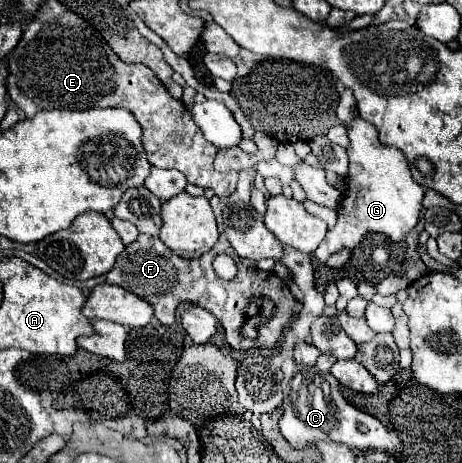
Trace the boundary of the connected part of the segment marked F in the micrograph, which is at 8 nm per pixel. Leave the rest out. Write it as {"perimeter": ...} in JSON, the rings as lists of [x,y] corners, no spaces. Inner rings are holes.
{"perimeter":[[[140,234],[116,258],[114,268],[106,274],[106,282],[122,286],[122,288],[138,294],[146,302],[150,302],[154,306],[154,310],[156,310],[156,318],[164,326],[171,326],[175,322],[176,308],[178,308],[178,304],[182,300],[190,300],[190,302],[210,310],[220,320],[220,324],[224,326],[226,342],[234,350],[274,348],[282,340],[284,328],[288,326],[292,316],[300,312],[300,304],[296,302],[296,298],[288,290],[288,286],[272,272],[264,272],[264,270],[258,270],[258,268],[244,268],[244,264],[236,256],[236,252],[232,250],[232,246],[230,246],[230,242],[228,242],[228,238],[224,234],[220,234],[218,244],[210,252],[206,252],[202,258],[194,258],[194,260],[180,258],[170,248],[166,248],[166,244],[160,238]],[[218,254],[228,254],[228,256],[232,256],[236,260],[238,274],[232,280],[222,280],[222,278],[216,276],[216,272],[212,268],[212,260]],[[182,290],[184,290],[184,298],[182,298]],[[268,294],[272,294],[274,316],[264,326],[258,328],[258,338],[246,340],[242,336],[242,332],[240,332],[242,324],[246,322],[246,308],[252,302],[252,298],[268,298]]]}

